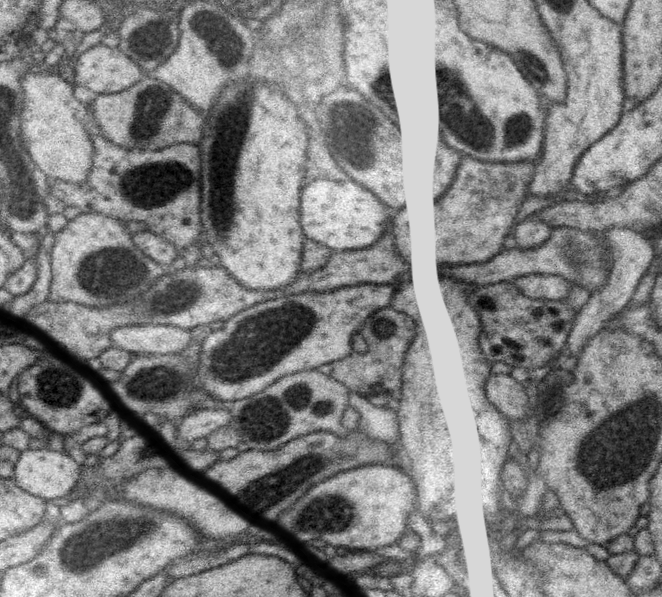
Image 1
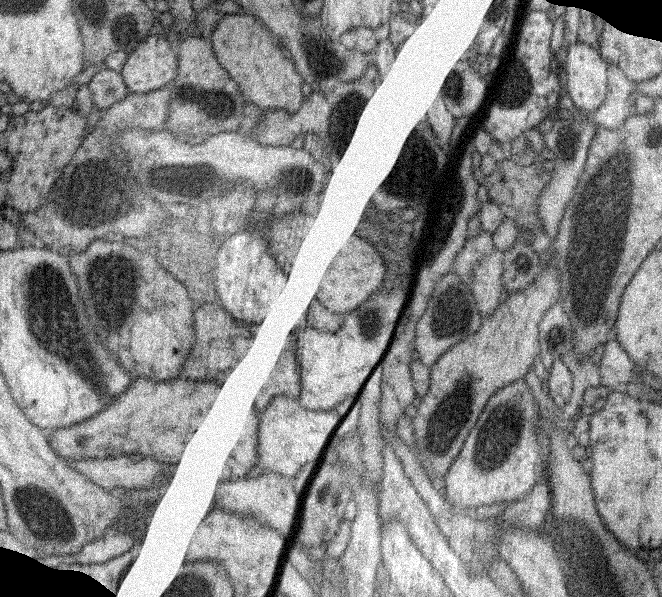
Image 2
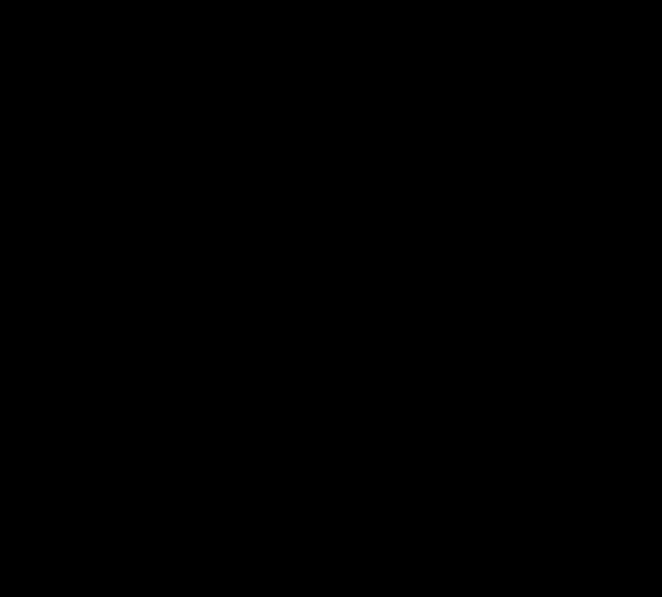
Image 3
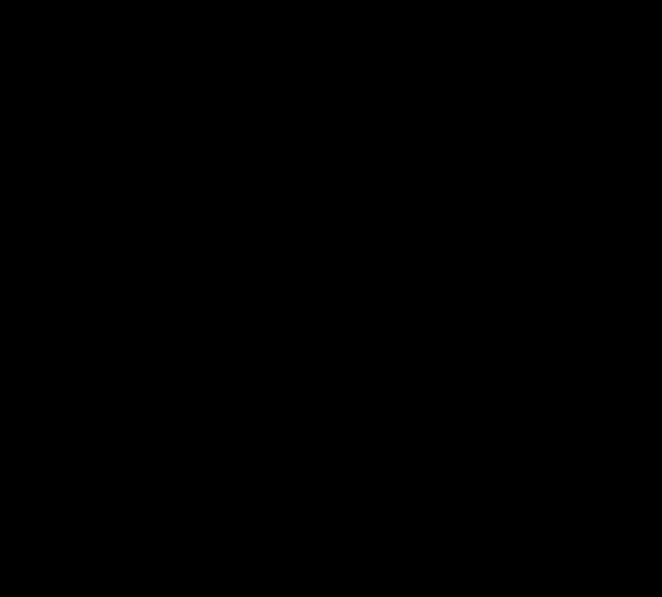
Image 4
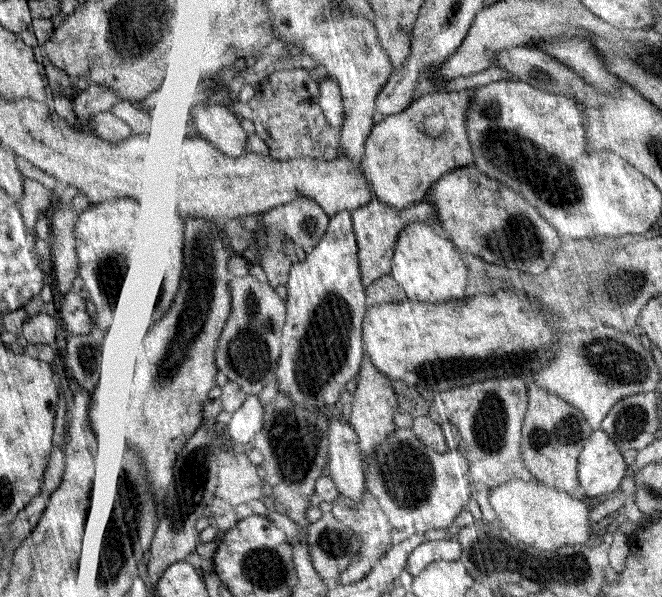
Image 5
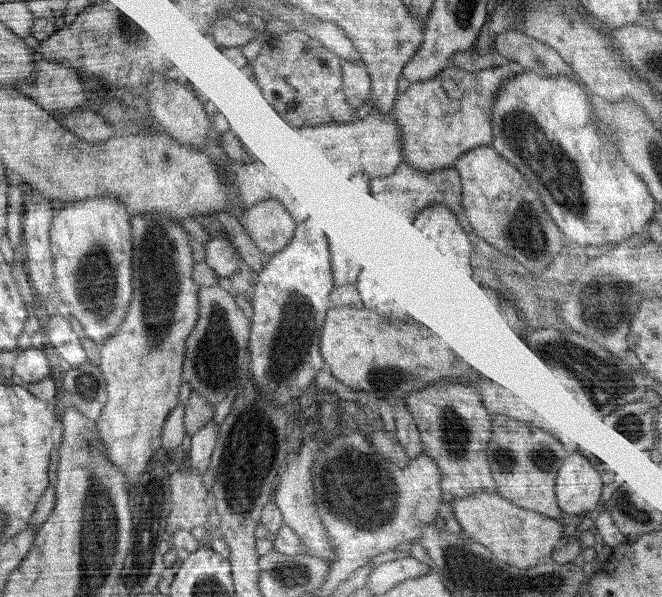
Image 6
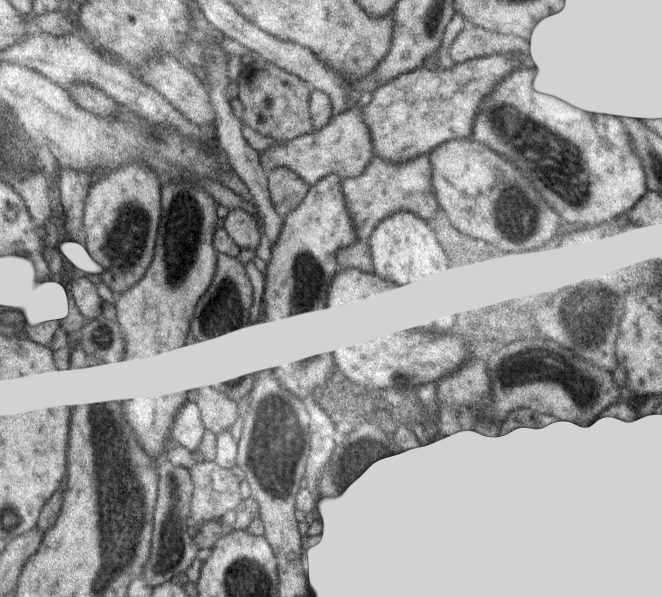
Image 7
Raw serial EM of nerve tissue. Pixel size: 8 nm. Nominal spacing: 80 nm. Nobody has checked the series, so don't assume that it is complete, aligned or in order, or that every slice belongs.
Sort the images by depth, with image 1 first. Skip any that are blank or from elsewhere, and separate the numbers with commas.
1, 5, 6, 7, 2

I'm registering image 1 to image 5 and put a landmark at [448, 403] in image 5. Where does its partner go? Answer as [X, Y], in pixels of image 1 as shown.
[189, 225]

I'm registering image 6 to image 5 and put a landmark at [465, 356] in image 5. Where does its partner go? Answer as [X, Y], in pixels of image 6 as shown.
[424, 369]

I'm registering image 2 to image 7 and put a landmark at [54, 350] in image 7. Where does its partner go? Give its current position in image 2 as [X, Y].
[611, 340]

